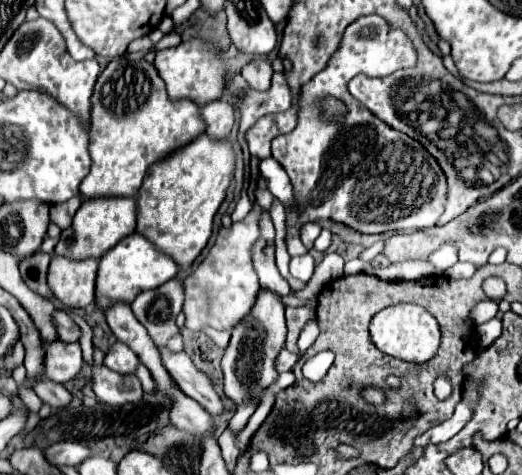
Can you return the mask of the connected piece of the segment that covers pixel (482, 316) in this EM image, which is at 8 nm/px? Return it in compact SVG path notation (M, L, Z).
M484 300L472 310L472 320L474 320L474 324L484 324L484 322L492 320L496 316L496 312L498 312L498 302Z

